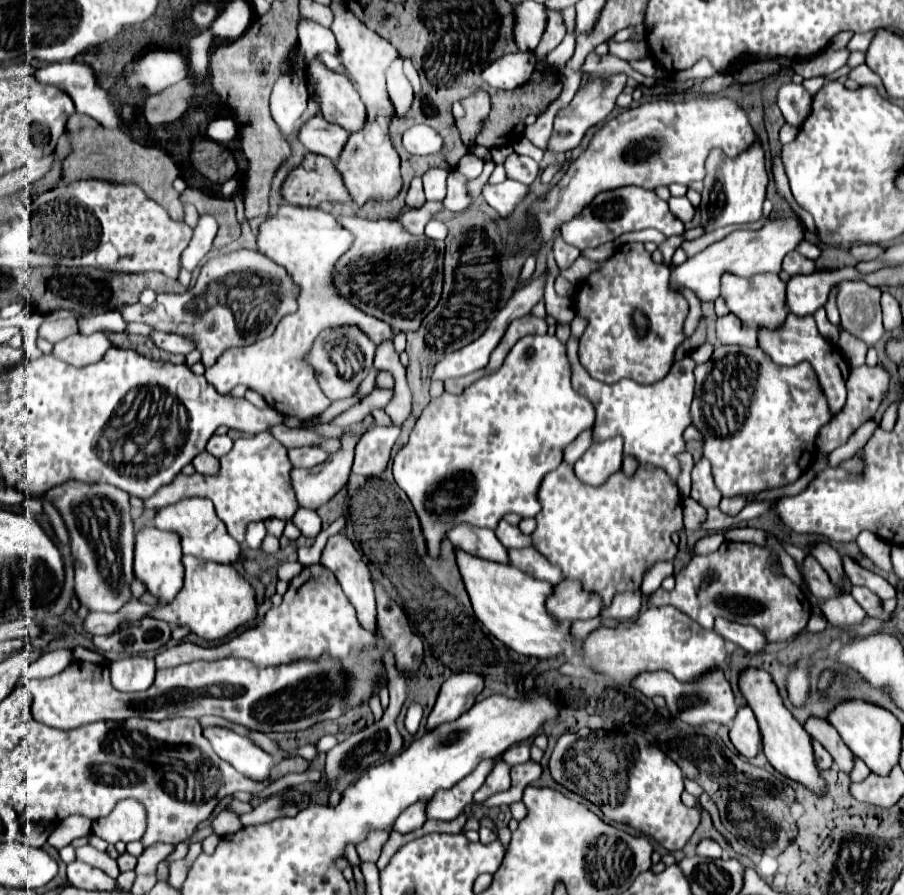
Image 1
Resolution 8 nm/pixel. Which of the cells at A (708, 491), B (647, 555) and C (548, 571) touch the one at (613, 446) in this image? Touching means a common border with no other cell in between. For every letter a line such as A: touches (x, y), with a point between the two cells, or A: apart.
A: apart
B: touches (588, 484)
C: apart

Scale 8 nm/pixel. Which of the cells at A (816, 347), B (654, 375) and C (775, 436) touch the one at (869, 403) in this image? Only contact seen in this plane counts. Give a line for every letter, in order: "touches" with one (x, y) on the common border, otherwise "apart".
A: touches (847, 392)
B: apart
C: touches (818, 432)

